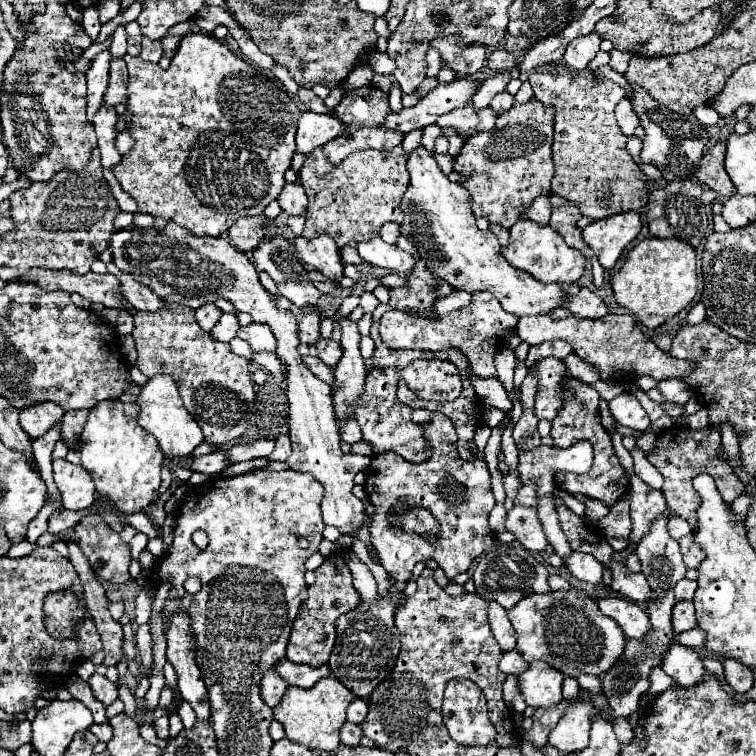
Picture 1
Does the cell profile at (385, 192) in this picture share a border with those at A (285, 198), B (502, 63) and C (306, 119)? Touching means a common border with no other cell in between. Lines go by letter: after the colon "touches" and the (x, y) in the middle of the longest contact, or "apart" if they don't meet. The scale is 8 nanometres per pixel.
A: touches (305, 193)
B: apart
C: touches (314, 149)

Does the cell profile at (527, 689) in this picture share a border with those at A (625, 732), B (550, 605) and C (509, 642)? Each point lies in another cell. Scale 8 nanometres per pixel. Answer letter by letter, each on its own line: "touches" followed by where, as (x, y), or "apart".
A: apart
B: touches (549, 665)
C: apart

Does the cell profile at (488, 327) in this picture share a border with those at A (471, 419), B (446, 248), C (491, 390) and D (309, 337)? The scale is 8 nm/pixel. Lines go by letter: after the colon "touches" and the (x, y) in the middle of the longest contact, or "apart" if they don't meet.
A: touches (463, 353)
B: touches (498, 300)
C: touches (482, 377)
D: apart

